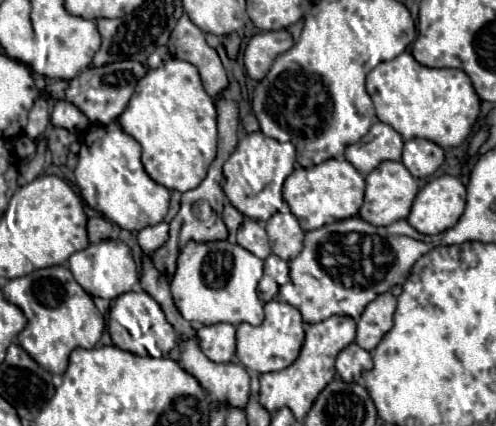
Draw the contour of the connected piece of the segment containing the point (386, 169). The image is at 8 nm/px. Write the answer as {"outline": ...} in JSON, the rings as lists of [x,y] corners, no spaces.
{"outline":[[[385,161],[381,163],[377,169],[373,169],[367,177],[365,177],[365,203],[361,205],[359,217],[365,219],[367,223],[373,225],[391,225],[399,219],[405,219],[411,211],[413,199],[419,191],[417,181],[413,179],[413,175],[407,171],[405,165],[401,165],[399,161]]]}

